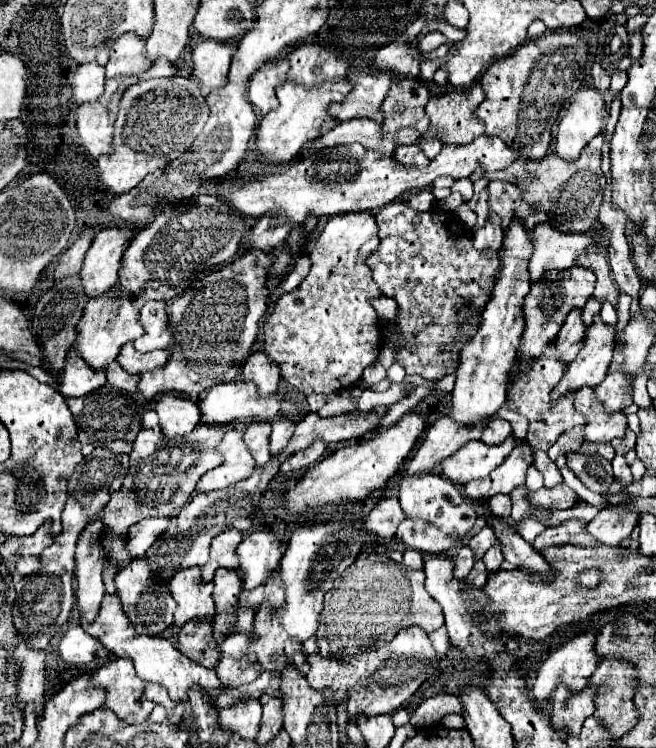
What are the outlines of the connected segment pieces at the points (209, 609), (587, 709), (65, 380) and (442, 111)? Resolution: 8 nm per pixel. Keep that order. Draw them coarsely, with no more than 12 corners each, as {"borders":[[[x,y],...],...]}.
{"borders":[[[200,568],[176,572],[168,588],[178,602],[174,624],[212,618],[212,582]],[[558,684],[552,694],[554,724],[580,732],[596,712],[596,688],[570,692]],[[72,346],[58,390],[78,398],[106,384]],[[480,82],[434,92],[426,102],[430,128],[444,144],[470,144],[484,134],[476,106]]]}

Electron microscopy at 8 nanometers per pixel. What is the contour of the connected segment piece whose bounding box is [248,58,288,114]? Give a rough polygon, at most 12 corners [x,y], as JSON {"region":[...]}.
{"region":[[286,58],[264,64],[252,76],[248,96],[260,114],[278,106],[278,68]]}

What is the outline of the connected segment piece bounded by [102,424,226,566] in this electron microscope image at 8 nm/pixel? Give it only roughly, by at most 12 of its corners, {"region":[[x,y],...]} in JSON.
{"region":[[226,426],[164,440],[144,428],[104,508],[106,560],[126,566],[128,528],[172,516],[224,462]]}

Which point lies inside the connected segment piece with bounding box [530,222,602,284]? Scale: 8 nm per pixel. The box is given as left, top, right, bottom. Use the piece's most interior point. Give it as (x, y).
(552, 249)

